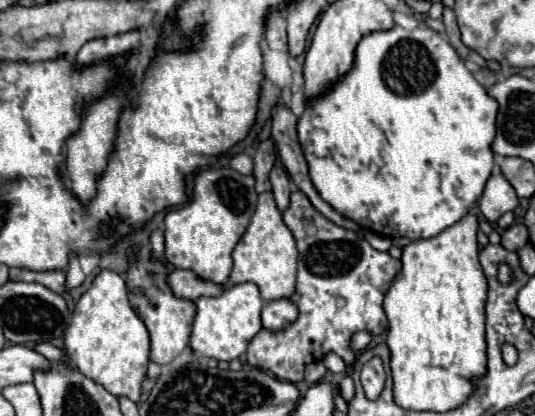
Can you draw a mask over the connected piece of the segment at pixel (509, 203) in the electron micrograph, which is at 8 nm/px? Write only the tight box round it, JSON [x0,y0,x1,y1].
[479,173,519,223]

